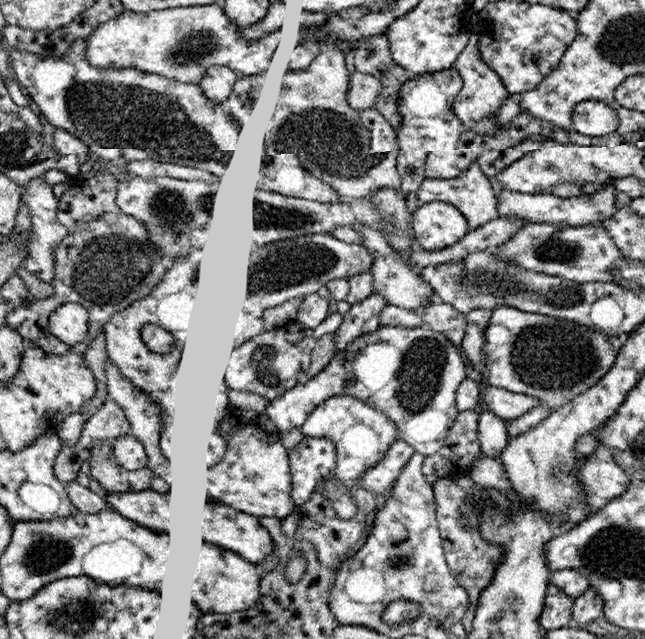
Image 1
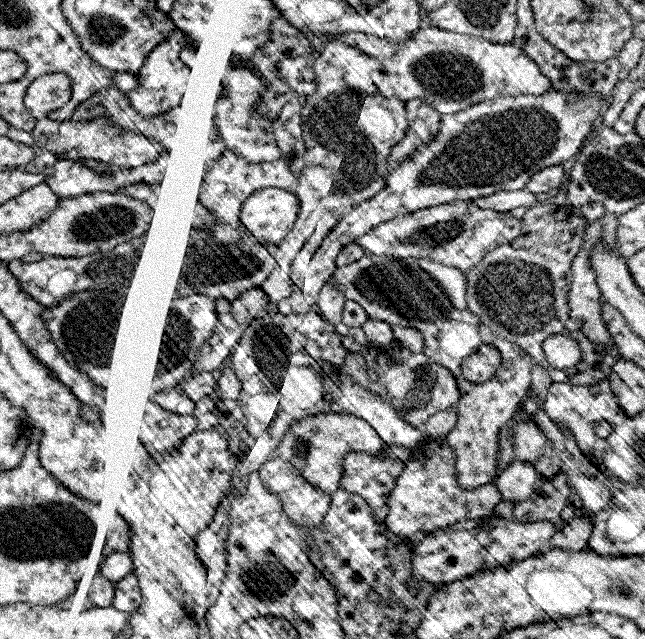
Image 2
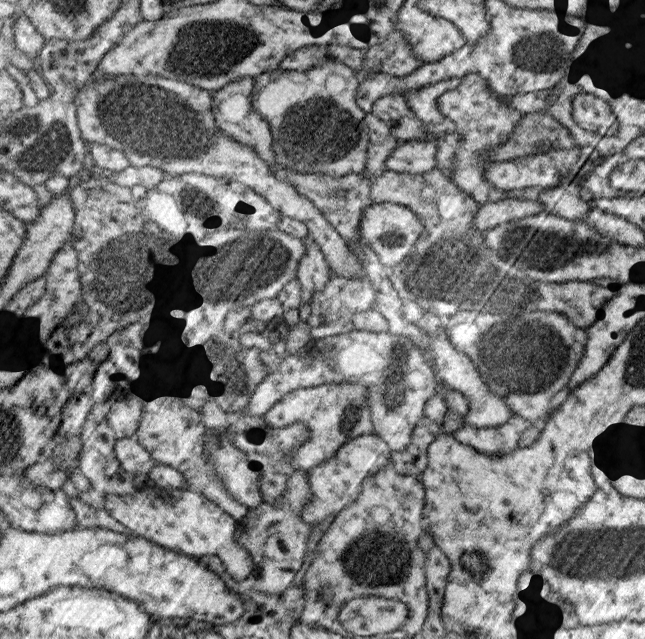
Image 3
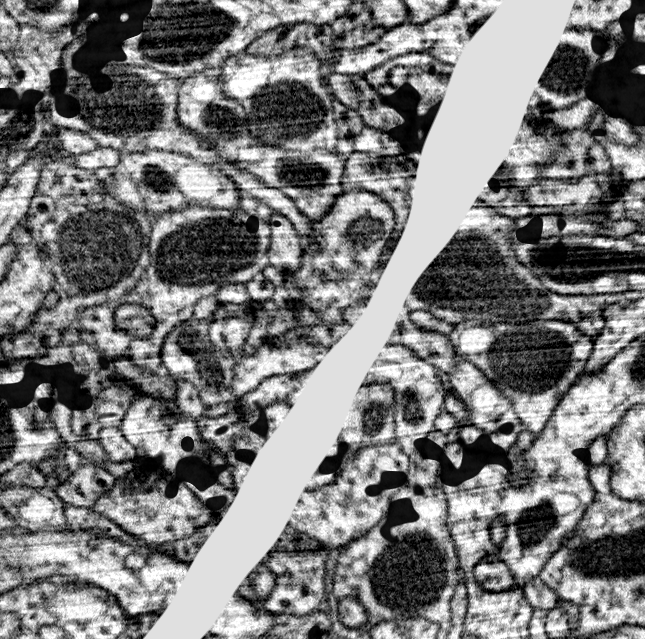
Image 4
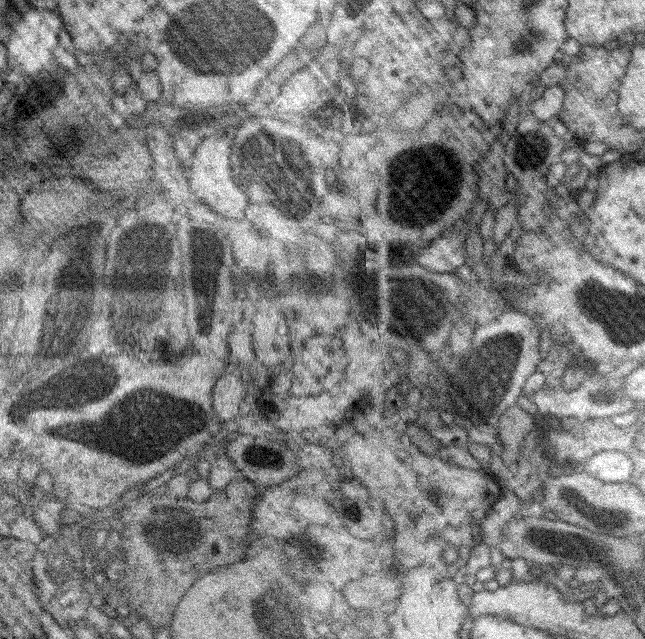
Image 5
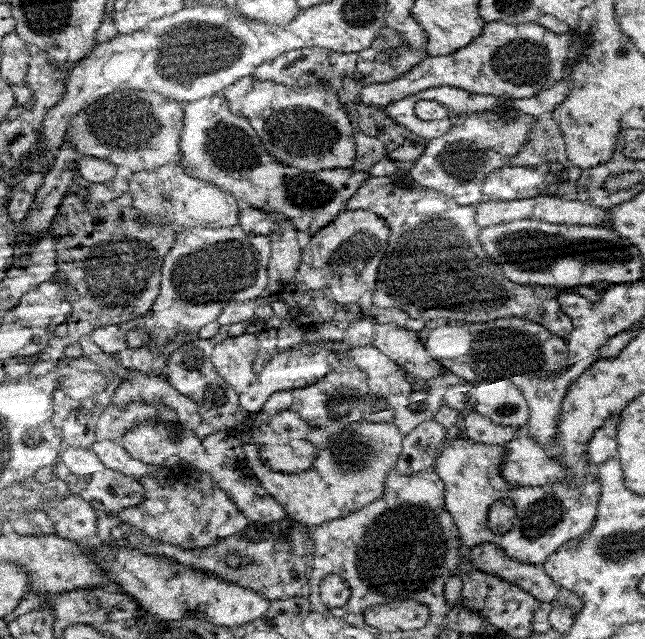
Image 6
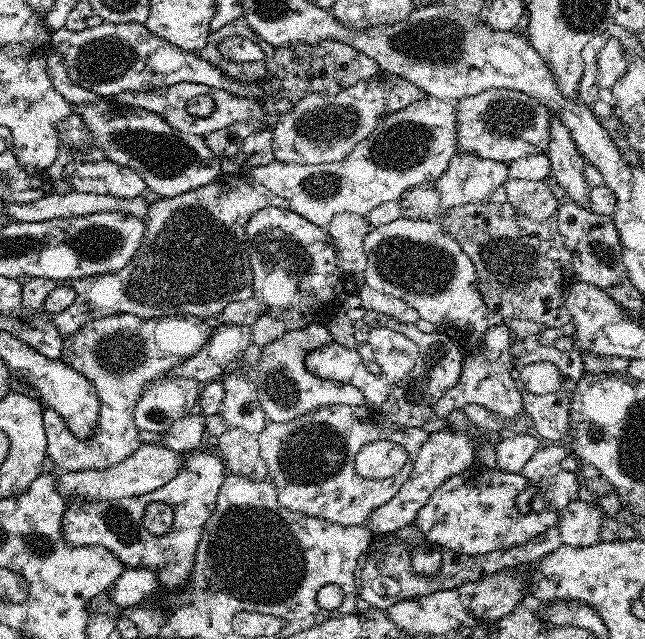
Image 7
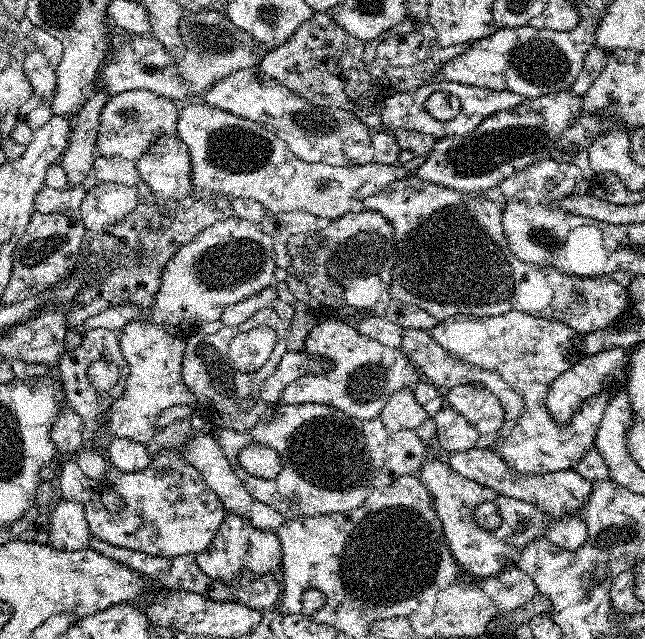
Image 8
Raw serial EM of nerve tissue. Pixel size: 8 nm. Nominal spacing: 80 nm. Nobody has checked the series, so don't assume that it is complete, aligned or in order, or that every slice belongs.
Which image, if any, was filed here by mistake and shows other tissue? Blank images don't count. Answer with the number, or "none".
5

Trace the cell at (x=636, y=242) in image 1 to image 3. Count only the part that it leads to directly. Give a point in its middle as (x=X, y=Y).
(x=615, y=227)

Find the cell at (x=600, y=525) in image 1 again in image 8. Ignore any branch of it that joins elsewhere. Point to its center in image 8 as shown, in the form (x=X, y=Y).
(x=624, y=528)

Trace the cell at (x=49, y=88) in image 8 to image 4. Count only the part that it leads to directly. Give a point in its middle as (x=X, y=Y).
(x=3, y=32)

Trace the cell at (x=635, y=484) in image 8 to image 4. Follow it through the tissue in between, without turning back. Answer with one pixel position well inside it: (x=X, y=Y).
(x=633, y=477)

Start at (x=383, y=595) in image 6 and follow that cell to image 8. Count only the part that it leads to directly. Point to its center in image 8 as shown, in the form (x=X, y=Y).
(x=390, y=559)

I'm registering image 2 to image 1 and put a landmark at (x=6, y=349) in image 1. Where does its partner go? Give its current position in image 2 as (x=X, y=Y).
(x=626, y=375)

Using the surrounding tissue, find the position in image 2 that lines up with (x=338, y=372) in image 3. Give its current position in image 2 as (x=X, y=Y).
(x=312, y=395)

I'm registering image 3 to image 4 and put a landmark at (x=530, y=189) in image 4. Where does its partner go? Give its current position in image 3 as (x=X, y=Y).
(x=499, y=171)

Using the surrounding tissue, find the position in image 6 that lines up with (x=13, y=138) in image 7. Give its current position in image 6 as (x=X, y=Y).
(x=615, y=143)

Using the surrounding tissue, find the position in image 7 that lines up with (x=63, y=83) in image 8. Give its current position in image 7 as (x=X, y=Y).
(x=581, y=83)

